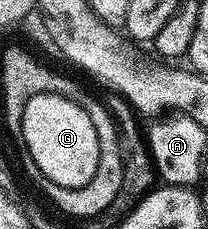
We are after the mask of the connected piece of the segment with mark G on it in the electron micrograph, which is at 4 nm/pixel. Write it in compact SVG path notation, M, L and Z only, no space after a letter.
M47 91L31 96L22 113L21 135L22 143L28 146L27 158L32 159L38 169L49 181L58 188L81 188L92 180L98 169L98 133L90 117L75 101L66 96L58 96Z

